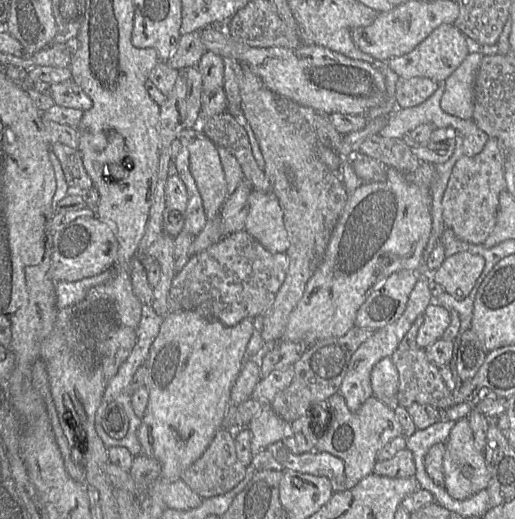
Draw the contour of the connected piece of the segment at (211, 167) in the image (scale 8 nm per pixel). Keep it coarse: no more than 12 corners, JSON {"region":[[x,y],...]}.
{"region":[[204,134],[188,144],[189,169],[207,220],[228,198],[217,146]]}

